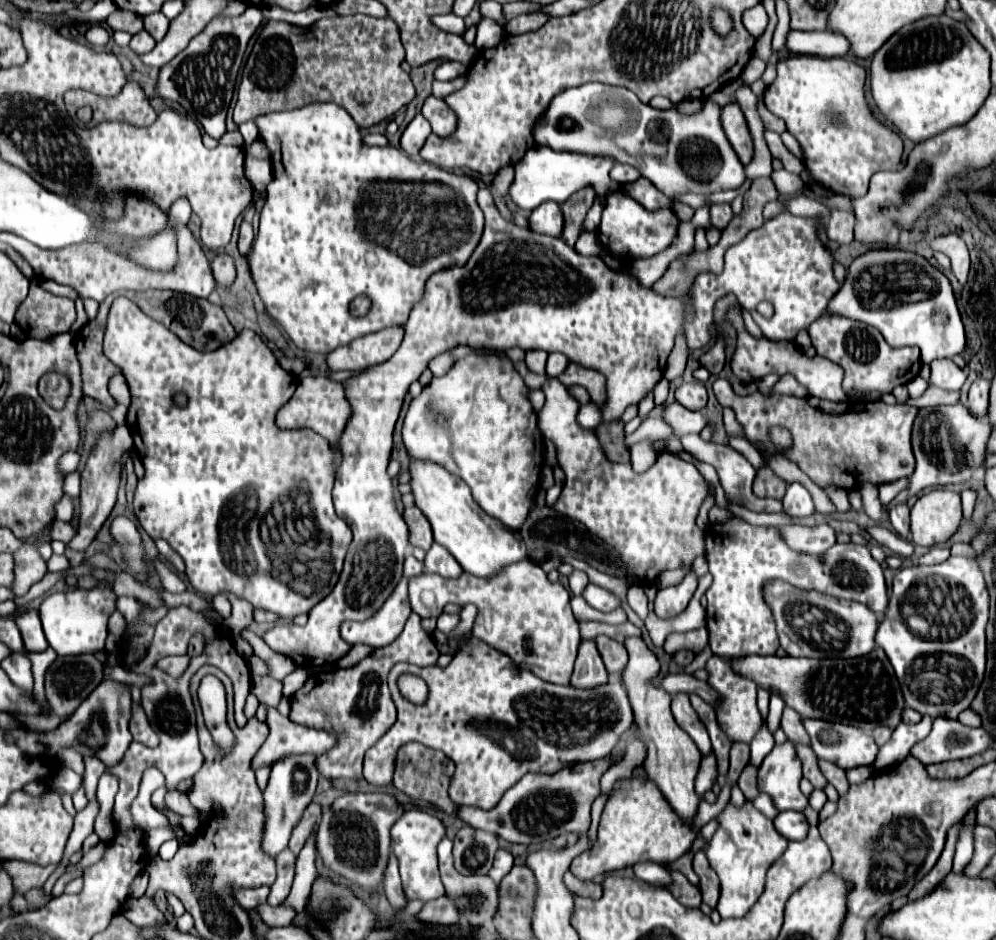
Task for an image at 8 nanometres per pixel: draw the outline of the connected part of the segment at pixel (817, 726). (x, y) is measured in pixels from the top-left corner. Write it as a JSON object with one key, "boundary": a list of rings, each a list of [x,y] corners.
{"boundary":[[[802,719],[806,733],[810,735],[812,751],[818,759],[826,759],[842,769],[872,765],[878,753],[878,747],[870,733],[848,727],[836,725],[822,719]]]}

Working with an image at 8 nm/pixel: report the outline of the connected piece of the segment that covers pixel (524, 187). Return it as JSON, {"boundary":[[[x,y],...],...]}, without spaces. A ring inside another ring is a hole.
{"boundary":[[[536,145],[514,165],[516,177],[508,189],[510,201],[520,207],[520,211],[532,211],[544,201],[566,201],[574,191],[594,185],[598,197],[606,197],[612,191],[618,191],[618,183],[610,179],[610,169],[614,167],[614,161],[608,157],[588,157],[582,153],[570,153],[570,151],[554,151],[544,145]]]}

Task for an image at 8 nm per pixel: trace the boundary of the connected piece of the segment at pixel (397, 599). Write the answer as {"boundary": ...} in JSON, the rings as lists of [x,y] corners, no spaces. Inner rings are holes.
{"boundary":[[[402,579],[392,595],[386,599],[382,609],[374,613],[370,619],[358,623],[358,621],[346,621],[340,627],[340,635],[346,639],[346,643],[356,645],[364,643],[370,647],[382,647],[390,645],[404,629],[404,623],[408,615],[412,613],[406,593],[408,579]]]}

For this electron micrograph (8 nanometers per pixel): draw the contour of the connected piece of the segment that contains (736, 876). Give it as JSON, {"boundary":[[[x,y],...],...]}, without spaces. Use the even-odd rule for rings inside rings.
{"boundary":[[[746,803],[742,809],[728,805],[720,815],[720,827],[714,833],[706,855],[712,869],[720,877],[720,901],[716,905],[722,919],[742,917],[758,901],[764,891],[764,877],[770,867],[786,849],[788,841],[774,829],[772,821],[758,813],[752,803]]]}

